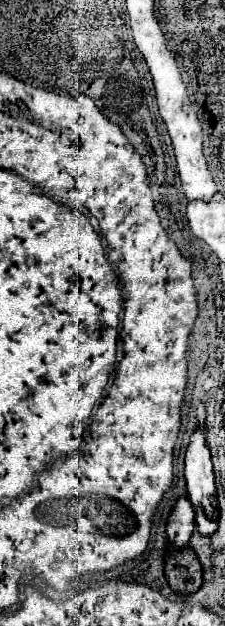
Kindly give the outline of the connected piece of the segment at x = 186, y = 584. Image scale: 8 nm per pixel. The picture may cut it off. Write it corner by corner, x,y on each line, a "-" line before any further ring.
184,547
182,551
168,549
166,553
166,579
174,593
192,595
200,589
202,567
196,555

